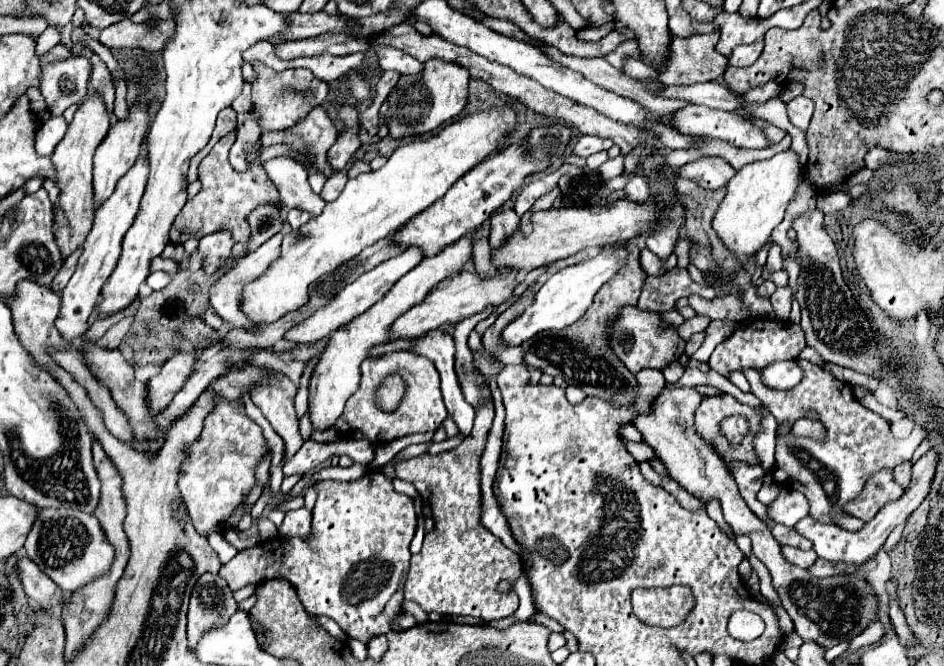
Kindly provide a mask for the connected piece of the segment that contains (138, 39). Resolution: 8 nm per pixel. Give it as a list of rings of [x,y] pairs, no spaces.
[[[128,19],[114,23],[100,33],[100,43],[106,47],[140,47],[148,51],[162,51],[166,39],[174,35],[174,19],[158,21],[156,27],[148,29],[142,23],[130,23]]]

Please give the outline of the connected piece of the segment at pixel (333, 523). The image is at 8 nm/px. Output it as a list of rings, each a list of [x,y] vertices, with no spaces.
[[[380,469],[368,471],[360,479],[348,483],[322,481],[316,485],[316,489],[318,499],[312,511],[312,531],[306,539],[270,539],[266,543],[258,543],[256,547],[244,549],[232,561],[220,567],[220,577],[232,591],[248,583],[260,585],[276,577],[286,579],[296,589],[300,603],[308,613],[328,615],[348,637],[368,643],[372,637],[392,631],[392,621],[404,613],[402,589],[410,567],[410,541],[418,523],[414,503],[410,497],[396,493],[390,479]]]

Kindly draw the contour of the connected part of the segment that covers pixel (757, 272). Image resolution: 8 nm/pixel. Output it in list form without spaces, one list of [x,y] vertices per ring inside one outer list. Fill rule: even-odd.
[[[767,242],[762,248],[760,249],[757,254],[755,255],[756,257],[756,267],[754,269],[754,273],[752,273],[751,280],[755,281],[758,278],[761,277],[762,271],[764,268],[764,264],[766,263],[767,256],[769,253],[769,248],[771,247],[770,242]]]

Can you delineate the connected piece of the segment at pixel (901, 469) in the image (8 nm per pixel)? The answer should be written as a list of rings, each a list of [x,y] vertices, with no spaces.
[[[906,461],[906,463],[900,463],[900,465],[894,469],[894,481],[896,481],[898,485],[902,485],[904,489],[906,489],[908,483],[910,483],[910,467],[912,467],[912,463]]]

